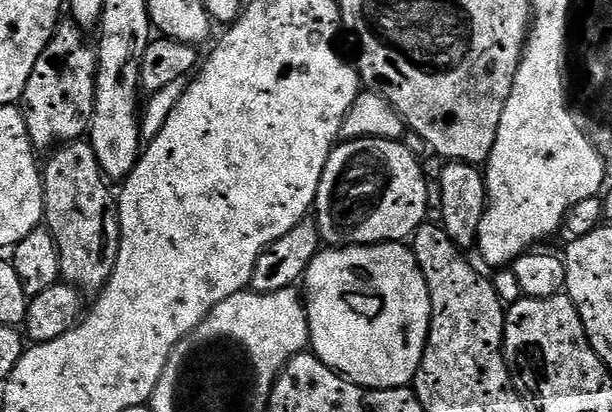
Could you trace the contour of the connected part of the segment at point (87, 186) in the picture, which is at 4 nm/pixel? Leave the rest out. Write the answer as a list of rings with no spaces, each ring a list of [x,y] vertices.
[[[89,141],[65,143],[57,147],[49,158],[47,164],[45,161],[42,176],[46,209],[44,225],[52,232],[58,245],[62,278],[79,291],[101,291],[114,274],[122,239],[118,204],[115,195],[110,195],[111,183],[103,174]]]

